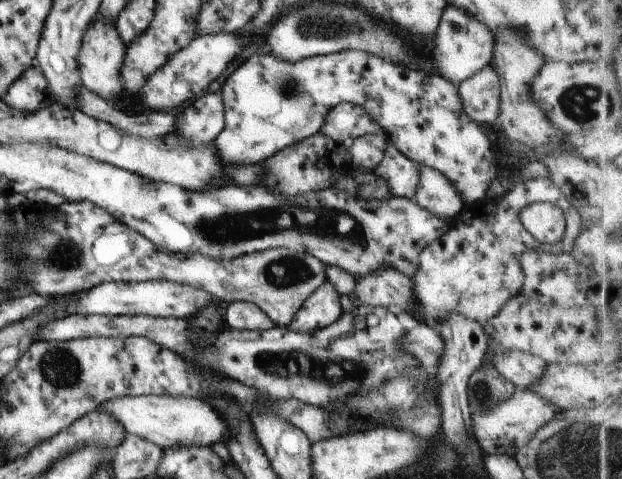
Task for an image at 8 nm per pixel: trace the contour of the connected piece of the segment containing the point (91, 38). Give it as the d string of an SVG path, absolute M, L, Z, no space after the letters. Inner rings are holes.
M95 16L86 24L76 58L80 84L111 104L117 104L119 101L121 88L119 69L122 65L125 47L114 27L114 22L112 23L109 19Z

